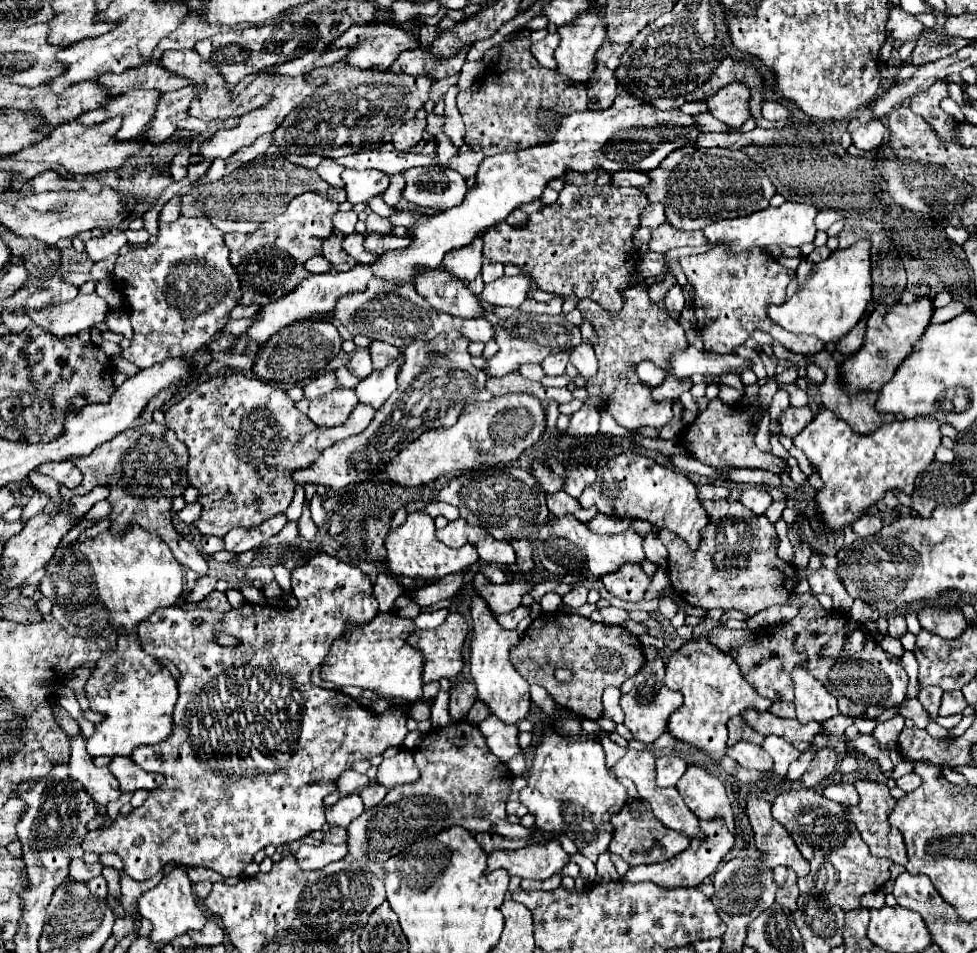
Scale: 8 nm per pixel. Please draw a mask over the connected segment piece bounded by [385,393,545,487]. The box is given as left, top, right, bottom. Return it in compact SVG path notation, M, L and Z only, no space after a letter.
M517 393L517 395L503 395L493 397L491 401L477 401L463 409L459 421L449 429L431 429L419 435L413 443L405 447L397 457L391 459L385 473L389 475L391 483L403 485L403 487L419 487L429 481L435 481L443 473L455 473L455 471L467 471L477 469L481 465L505 465L515 459L519 459L525 451L529 451L545 433L545 407L541 401L529 393Z

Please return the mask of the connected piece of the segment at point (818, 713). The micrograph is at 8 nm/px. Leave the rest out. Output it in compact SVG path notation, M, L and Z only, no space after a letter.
M797 665L791 671L794 684L794 705L796 717L801 723L817 721L823 723L835 715L839 715L837 699L827 693L825 685L817 681L807 667Z

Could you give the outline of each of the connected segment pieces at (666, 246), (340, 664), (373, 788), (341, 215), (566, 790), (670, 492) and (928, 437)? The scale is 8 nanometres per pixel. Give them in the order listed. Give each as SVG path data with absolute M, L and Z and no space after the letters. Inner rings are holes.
M667 223L659 225L653 231L649 249L657 251L657 253L667 253L669 249L675 247L685 247L685 245L705 245L705 235L701 231L693 231L693 233L685 233L685 231L677 231L673 227L669 227Z
M397 611L379 613L363 629L353 629L345 637L333 641L325 665L321 667L321 679L335 683L337 687L355 685L381 695L395 695L415 701L421 697L421 665L423 657L411 645L405 645L405 637L417 627L413 619L401 617Z
M371 783L369 787L361 789L361 793L359 793L359 795L361 795L363 803L365 803L365 809L371 809L373 805L377 805L377 803L381 803L381 801L383 801L385 793L387 793L387 789L385 789L385 787L381 787L379 783Z
M338 211L332 218L333 226L344 233L354 232L357 221L358 215L353 211Z
M547 721L543 723L541 741L533 753L527 787L521 789L521 801L529 813L535 815L535 827L543 831L563 831L593 863L607 851L613 825L611 817L625 803L625 787L609 775L605 767L605 753L597 739L563 737L559 729Z
M621 453L609 459L609 463L599 471L597 483L585 487L579 501L569 497L565 491L557 491L553 495L547 495L547 507L555 517L573 513L583 523L591 521L597 515L597 509L605 515L647 519L657 529L675 531L681 539L687 541L691 549L699 547L701 529L707 525L707 513L701 507L701 501L697 499L697 487L683 473L663 467L653 459L647 459L637 453ZM579 503L589 509L583 509Z
M821 409L793 443L807 455L825 481L825 489L817 493L815 501L827 529L837 533L853 525L885 491L901 489L911 495L917 475L933 461L935 449L941 445L941 433L939 421L933 417L915 417L881 425L873 435L857 435L831 409Z

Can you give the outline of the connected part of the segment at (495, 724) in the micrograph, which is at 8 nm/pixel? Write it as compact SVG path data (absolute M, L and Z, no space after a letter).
M497 717L483 719L477 729L481 729L481 735L485 737L491 753L495 753L503 763L507 763L513 755L523 753L523 749L517 743L517 727L515 725L501 725Z

